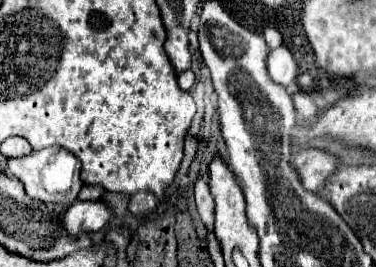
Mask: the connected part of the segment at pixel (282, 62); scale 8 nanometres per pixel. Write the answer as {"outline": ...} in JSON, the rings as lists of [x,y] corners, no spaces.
{"outline":[[[284,45],[270,51],[270,55],[268,55],[268,73],[270,73],[272,81],[288,87],[290,83],[294,83],[296,71],[298,71],[296,61],[294,61],[292,53]]]}

